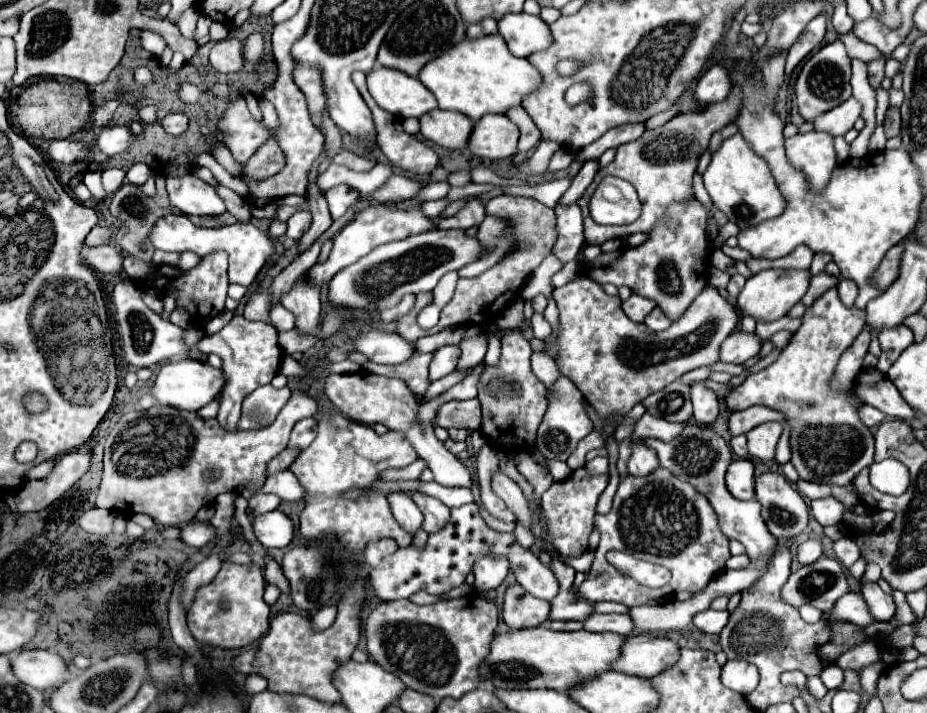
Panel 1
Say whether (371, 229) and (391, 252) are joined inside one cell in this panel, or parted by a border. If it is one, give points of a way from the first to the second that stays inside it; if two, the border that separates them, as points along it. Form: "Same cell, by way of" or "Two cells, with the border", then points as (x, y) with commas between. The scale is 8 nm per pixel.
Two cells, with the border (350, 265), (353, 265), (358, 259), (377, 249), (380, 245), (425, 232)

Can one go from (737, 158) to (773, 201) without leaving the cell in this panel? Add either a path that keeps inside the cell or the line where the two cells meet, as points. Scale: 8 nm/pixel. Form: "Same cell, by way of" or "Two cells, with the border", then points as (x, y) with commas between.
Same cell, by way of (763, 197)

